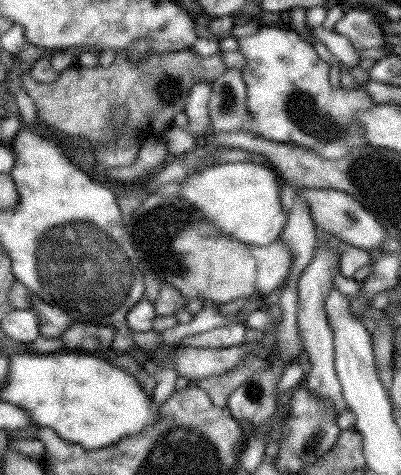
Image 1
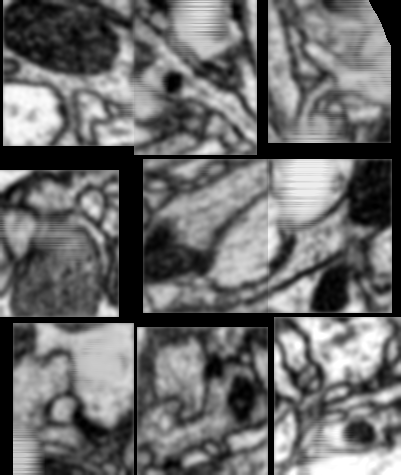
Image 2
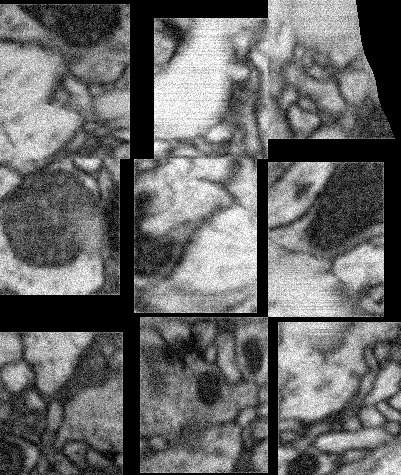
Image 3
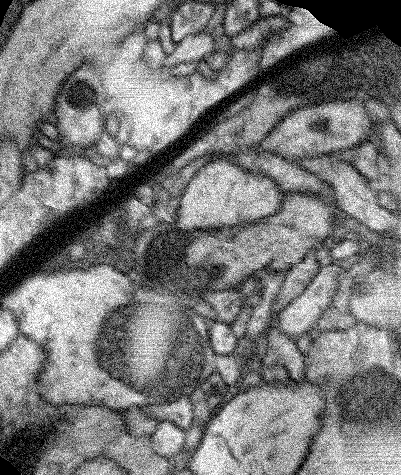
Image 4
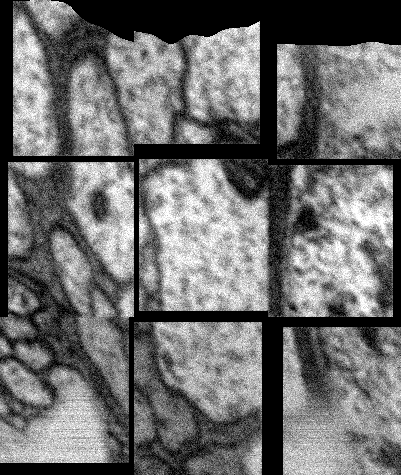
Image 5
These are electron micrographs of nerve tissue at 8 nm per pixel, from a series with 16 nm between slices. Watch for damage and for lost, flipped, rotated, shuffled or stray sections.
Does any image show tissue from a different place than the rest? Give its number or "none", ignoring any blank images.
5

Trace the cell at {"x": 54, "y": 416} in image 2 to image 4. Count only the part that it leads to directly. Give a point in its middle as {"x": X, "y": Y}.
{"x": 3, "y": 327}

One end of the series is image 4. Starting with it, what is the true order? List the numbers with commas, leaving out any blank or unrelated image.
4, 3, 1, 2

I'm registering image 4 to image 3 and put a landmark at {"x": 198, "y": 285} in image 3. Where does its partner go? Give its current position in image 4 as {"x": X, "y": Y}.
{"x": 185, "y": 207}

